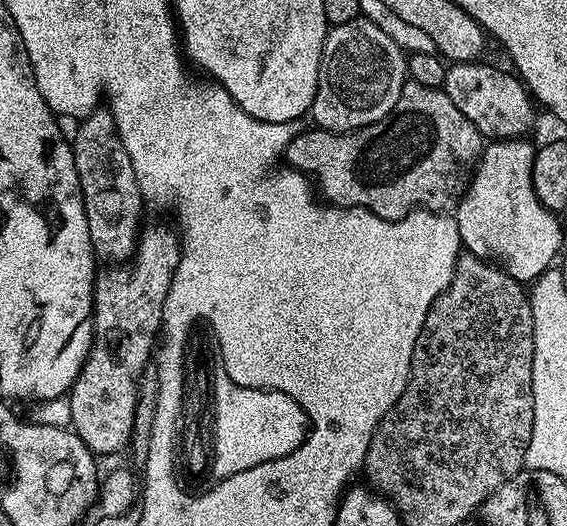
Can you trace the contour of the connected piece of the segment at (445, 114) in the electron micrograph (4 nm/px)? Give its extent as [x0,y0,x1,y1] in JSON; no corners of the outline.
[286,81,485,219]

